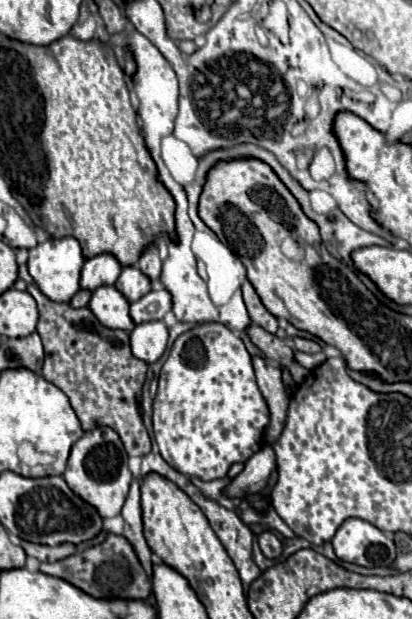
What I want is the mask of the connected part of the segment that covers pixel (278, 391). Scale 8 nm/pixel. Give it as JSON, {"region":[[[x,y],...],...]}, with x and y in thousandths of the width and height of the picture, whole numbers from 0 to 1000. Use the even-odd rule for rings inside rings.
{"region":[[[612,575],[612,588],[621,598],[631,633],[655,656],[660,679],[655,679],[655,688],[646,691],[646,711],[650,717],[660,717],[675,708],[675,698],[684,698],[684,679],[694,675],[694,659],[699,659],[699,637],[689,630],[684,604],[675,591],[655,588],[636,575]]]}

